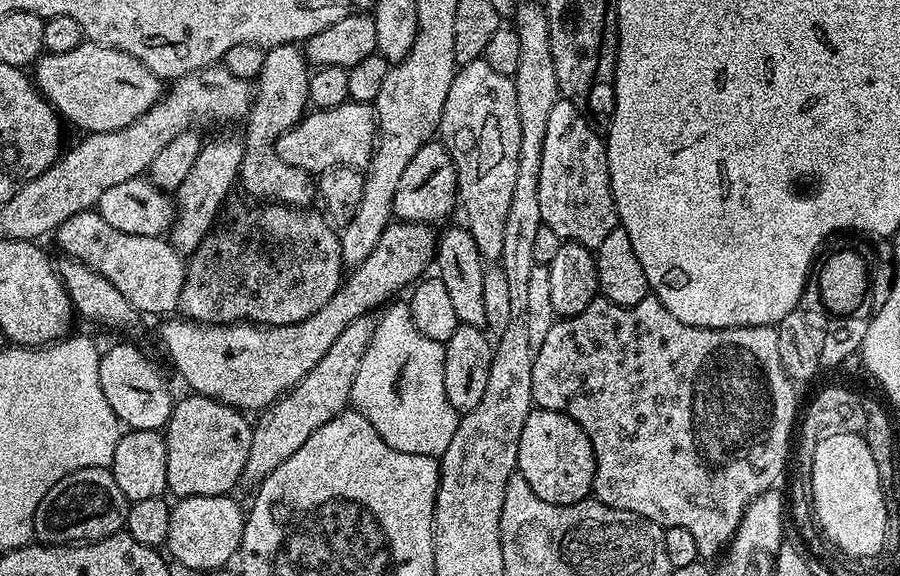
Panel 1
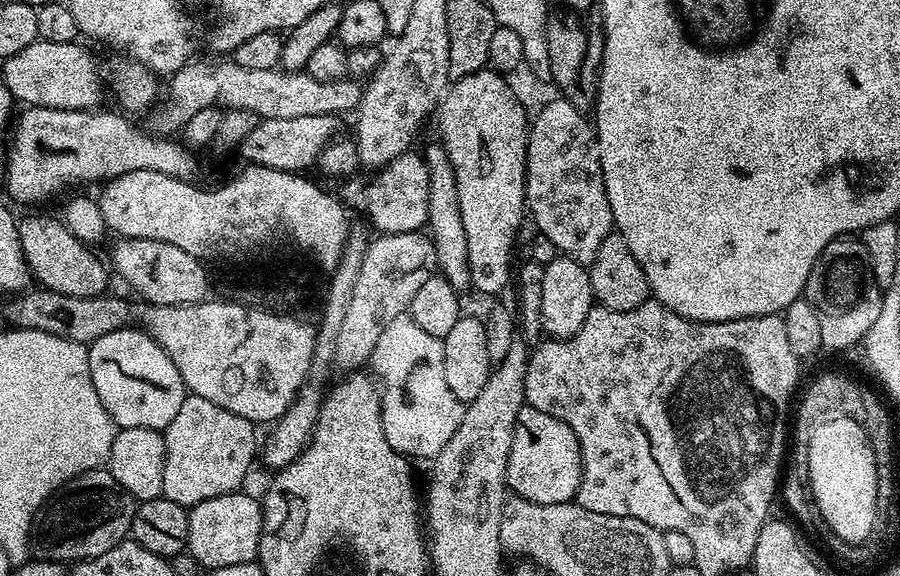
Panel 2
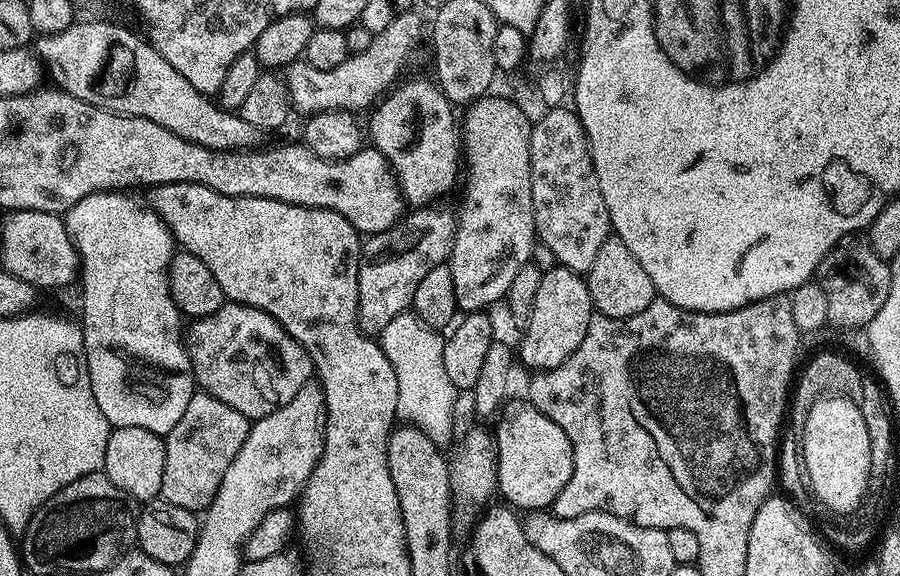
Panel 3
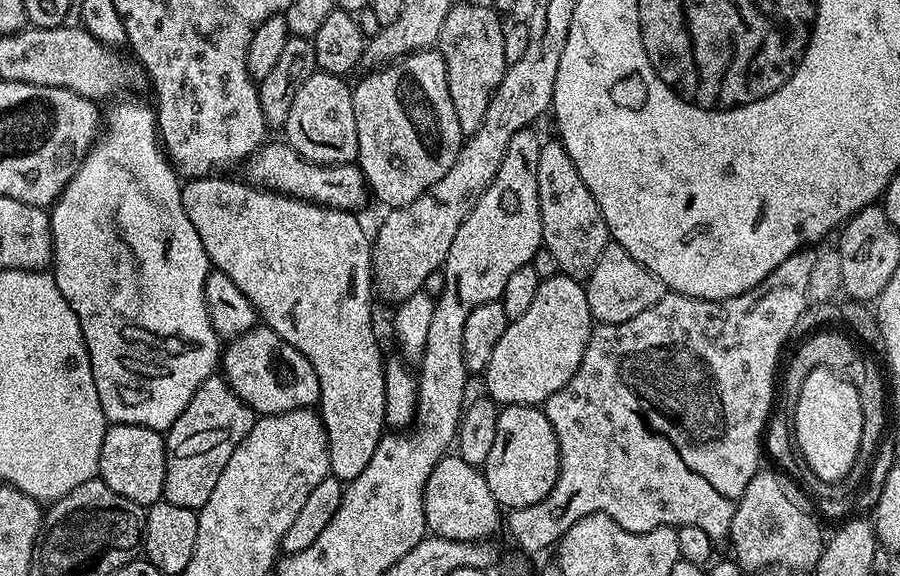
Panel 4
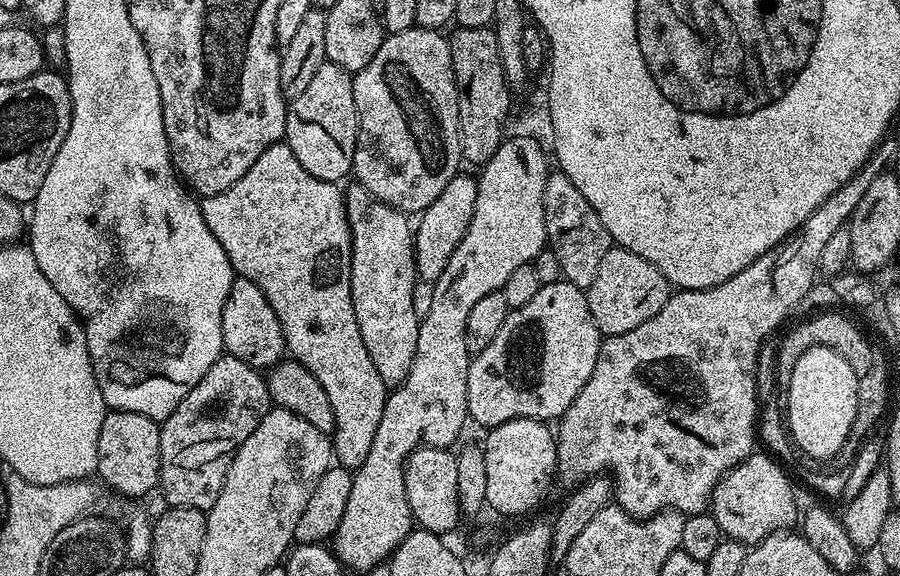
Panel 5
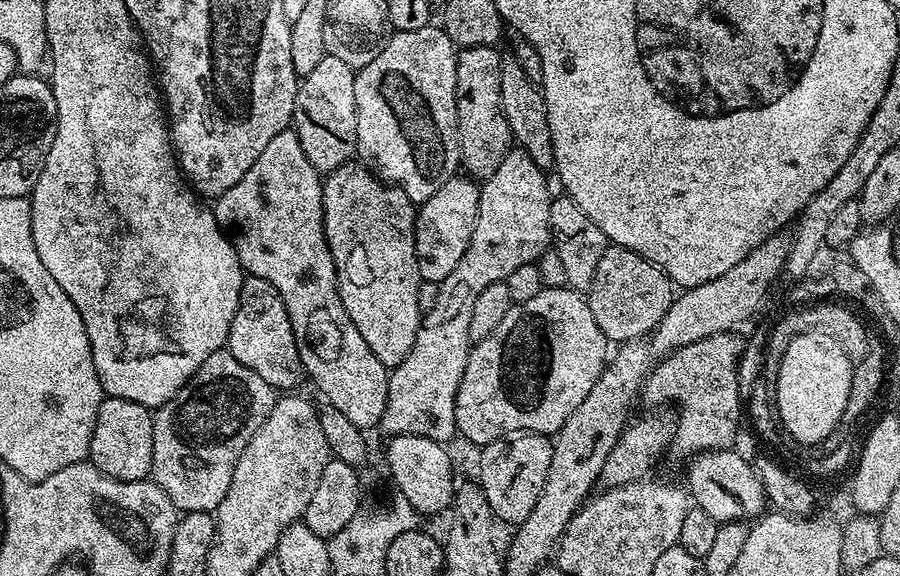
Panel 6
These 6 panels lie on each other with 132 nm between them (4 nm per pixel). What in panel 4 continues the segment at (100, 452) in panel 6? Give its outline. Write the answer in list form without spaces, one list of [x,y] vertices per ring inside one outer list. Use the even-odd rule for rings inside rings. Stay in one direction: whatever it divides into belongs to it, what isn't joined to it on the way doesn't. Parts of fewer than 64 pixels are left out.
[[[112,424],[102,438],[99,479],[104,480],[106,486],[114,490],[114,494],[130,498],[130,502],[141,506],[157,504],[163,497],[166,482],[165,443],[165,437],[153,428],[133,424]]]

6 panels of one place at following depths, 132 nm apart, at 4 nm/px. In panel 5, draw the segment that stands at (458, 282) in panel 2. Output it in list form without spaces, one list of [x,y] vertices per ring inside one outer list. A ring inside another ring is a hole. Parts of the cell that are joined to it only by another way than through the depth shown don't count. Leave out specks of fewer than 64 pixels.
[[[417,26],[385,35],[378,54],[370,58],[370,66],[352,78],[358,125],[352,172],[369,194],[405,214],[420,214],[430,207],[462,168],[458,90],[449,37],[444,34],[434,28]]]

